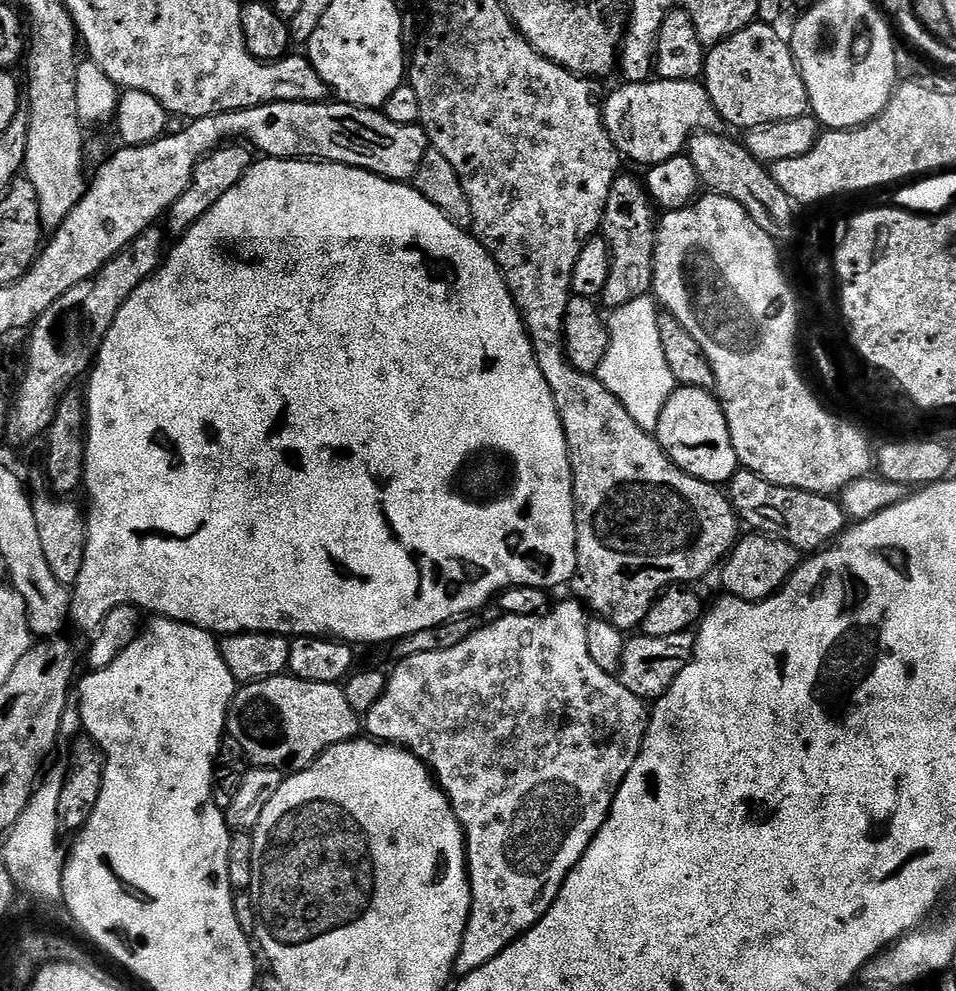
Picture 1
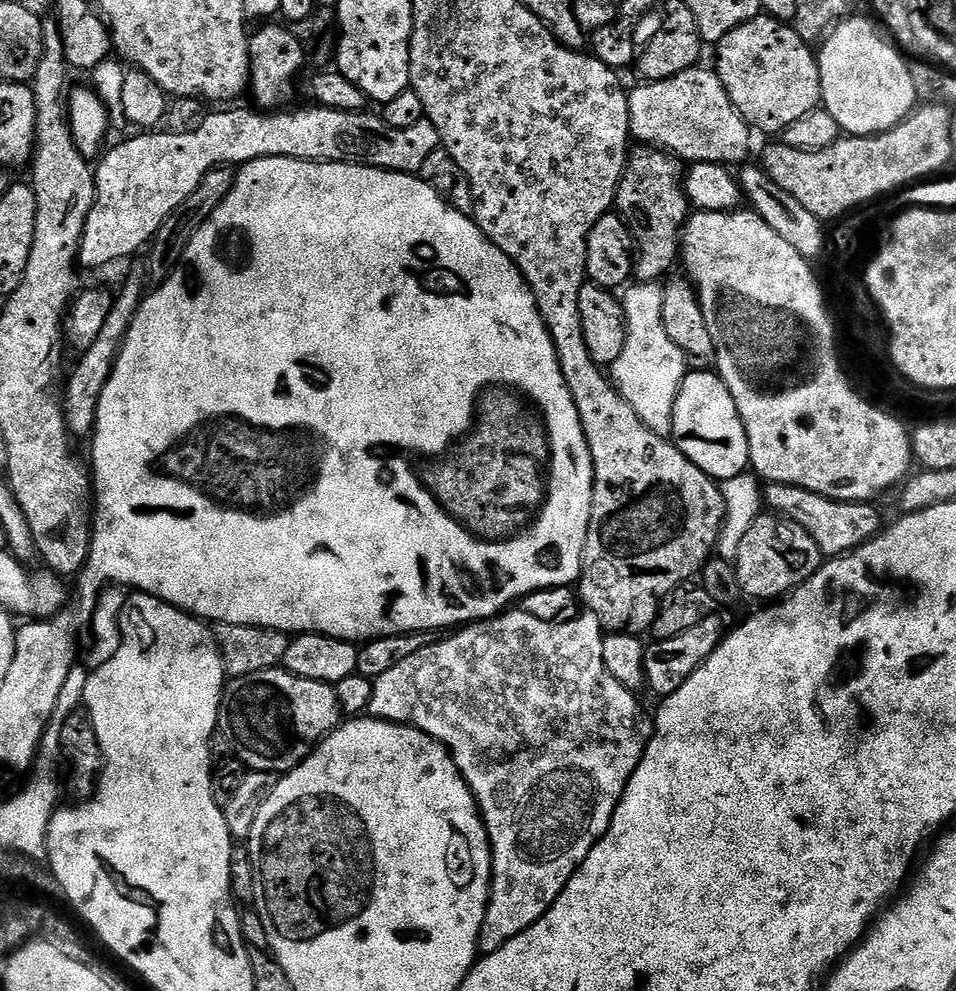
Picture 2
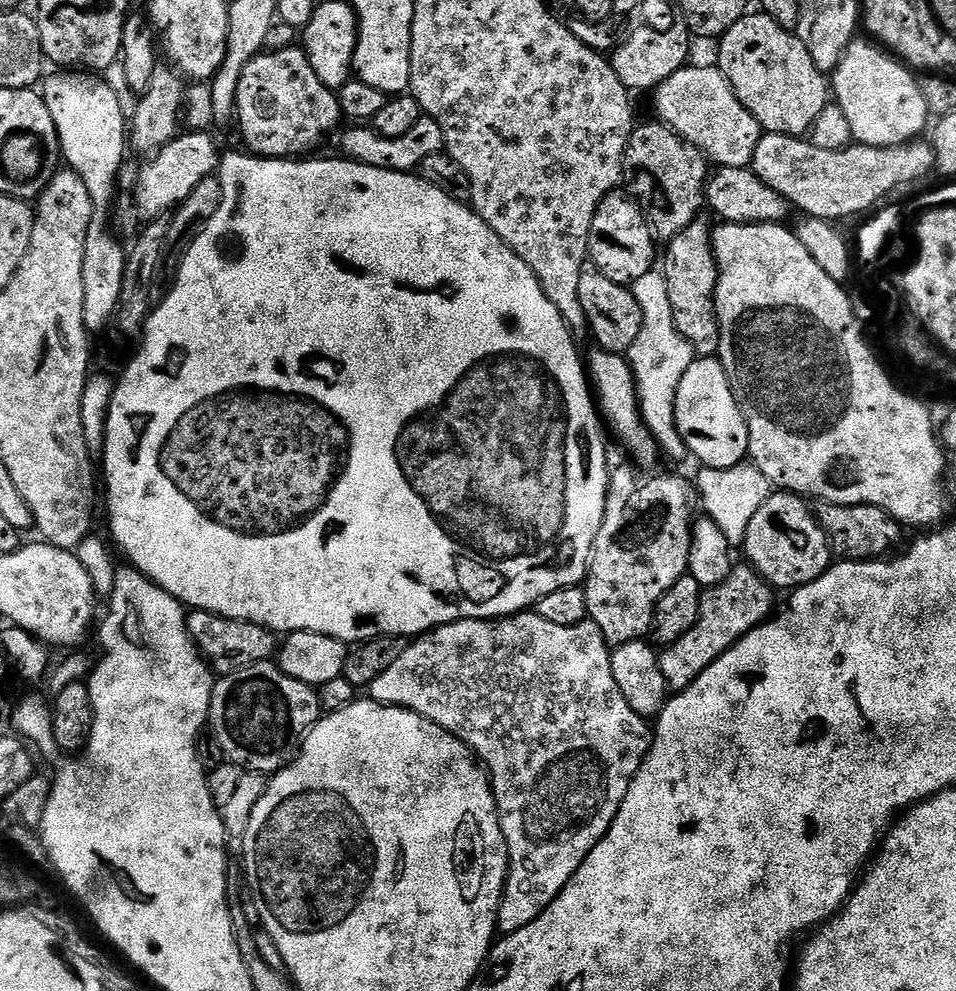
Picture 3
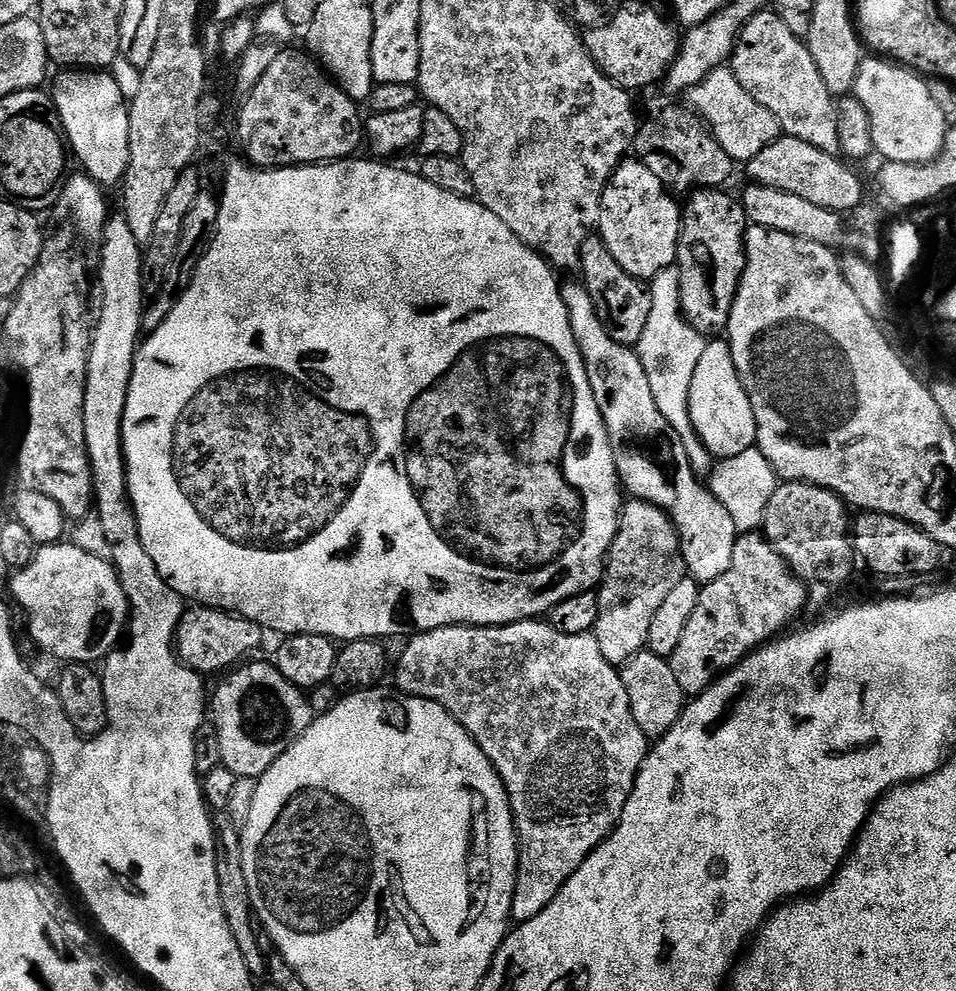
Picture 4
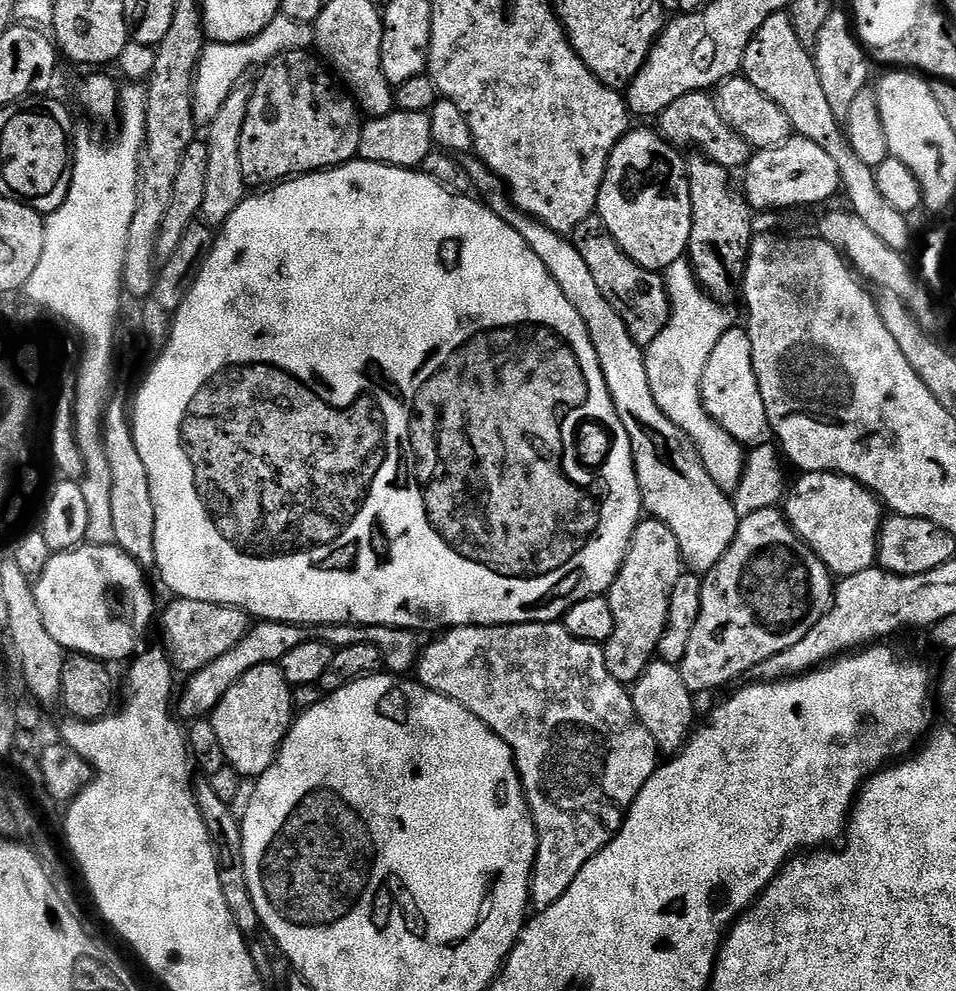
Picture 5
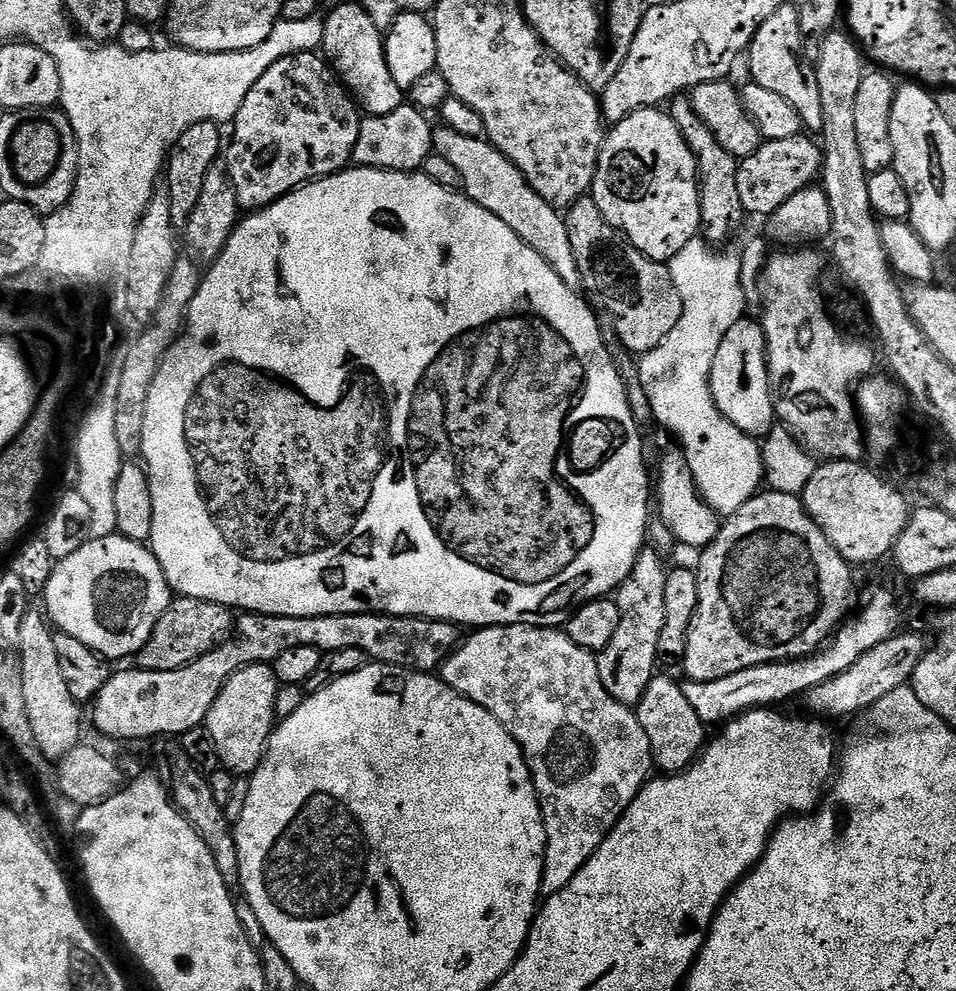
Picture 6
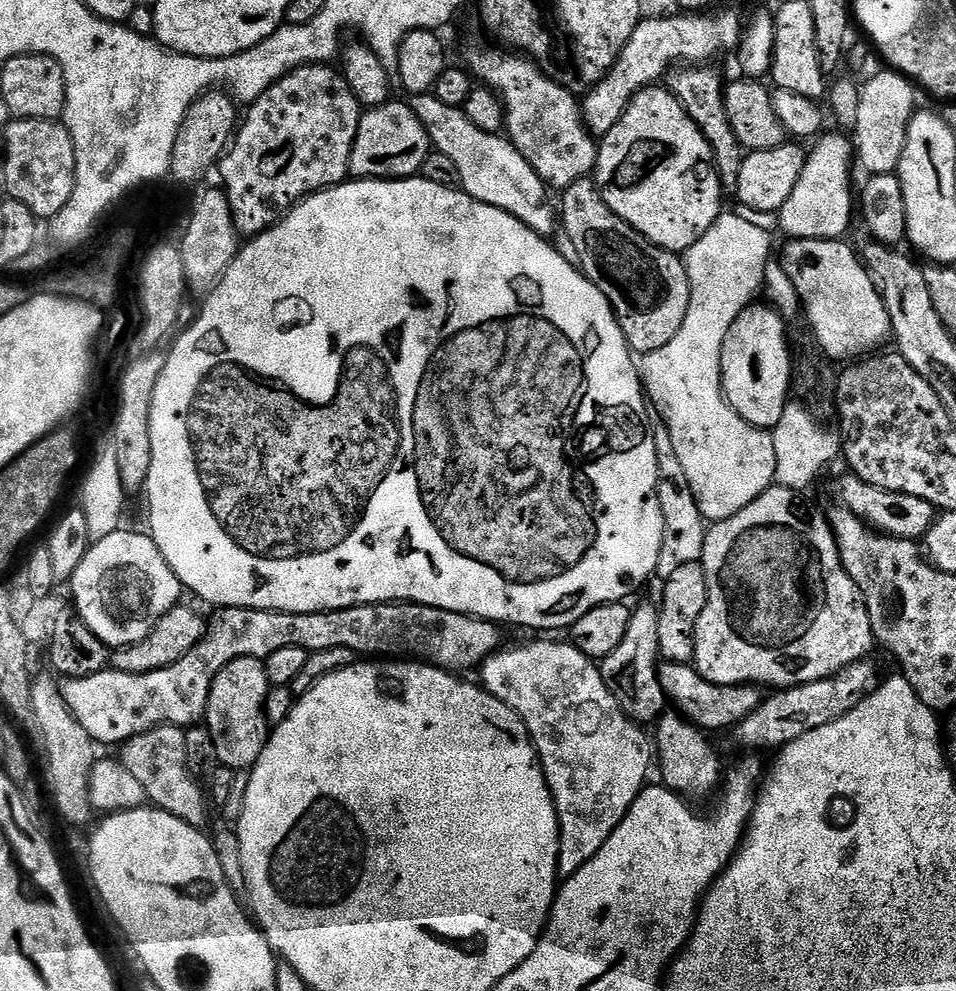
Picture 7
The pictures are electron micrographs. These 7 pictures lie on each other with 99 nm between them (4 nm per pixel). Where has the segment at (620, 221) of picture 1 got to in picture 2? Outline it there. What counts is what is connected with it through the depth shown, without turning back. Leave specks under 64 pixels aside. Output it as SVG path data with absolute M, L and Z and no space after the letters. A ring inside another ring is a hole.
M640 146L635 149L629 155L628 163L624 166L624 177L620 179L620 185L616 187L616 203L614 205L615 211L618 213L621 220L628 225L632 238L634 241L634 276L637 281L640 282L656 282L661 278L659 276L664 276L672 268L672 263L677 263L678 260L678 251L680 248L679 240L681 239L682 233L684 231L685 223L690 215L690 205L682 195L682 168L680 172L680 167L682 167L681 161L677 157L659 150L653 150L648 146Z

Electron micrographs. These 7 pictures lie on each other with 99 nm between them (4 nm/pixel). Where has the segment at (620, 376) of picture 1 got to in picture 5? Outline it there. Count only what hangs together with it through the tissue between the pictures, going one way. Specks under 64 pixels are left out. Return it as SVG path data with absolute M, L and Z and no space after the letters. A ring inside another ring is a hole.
M687 259L675 260L664 269L662 275L668 291L670 311L658 338L647 345L644 353L650 390L654 394L654 402L658 402L666 418L670 418L670 422L681 428L692 441L696 453L702 458L702 466L706 466L716 487L732 490L743 474L746 452L736 440L730 438L730 434L726 434L726 430L722 430L722 426L718 426L718 422L714 422L714 418L710 418L700 393L702 370L706 370L710 350L718 346L718 338L722 338L722 334L729 330L729 309L704 293Z

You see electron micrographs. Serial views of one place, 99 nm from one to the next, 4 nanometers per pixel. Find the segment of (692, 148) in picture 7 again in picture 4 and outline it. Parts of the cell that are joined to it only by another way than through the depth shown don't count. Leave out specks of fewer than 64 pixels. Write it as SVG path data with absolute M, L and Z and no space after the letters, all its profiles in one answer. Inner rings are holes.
M621 159L600 203L600 239L606 250L610 250L614 262L641 282L651 282L659 272L675 265L680 237L681 205L668 197L665 181L661 177L660 181L655 174L642 160Z

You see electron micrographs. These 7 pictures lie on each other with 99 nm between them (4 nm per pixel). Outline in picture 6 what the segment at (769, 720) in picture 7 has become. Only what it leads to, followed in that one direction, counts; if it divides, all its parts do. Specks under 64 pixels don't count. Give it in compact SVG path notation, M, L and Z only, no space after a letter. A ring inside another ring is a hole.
M907 630L897 632L886 642L878 642L878 646L874 646L874 650L866 650L866 654L862 654L862 658L858 658L858 662L854 662L850 670L842 670L842 674L814 686L806 693L808 708L812 711L809 713L813 717L827 718L829 721L852 716L855 712L867 713L874 706L874 702L886 698L886 694L905 687L911 681L925 651L923 638L918 633Z

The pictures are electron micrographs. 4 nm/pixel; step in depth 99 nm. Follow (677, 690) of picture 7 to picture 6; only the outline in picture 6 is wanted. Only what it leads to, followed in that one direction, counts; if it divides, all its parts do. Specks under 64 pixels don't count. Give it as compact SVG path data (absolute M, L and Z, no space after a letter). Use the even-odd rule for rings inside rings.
M884 588L878 589L865 602L864 609L858 612L841 624L831 639L817 648L811 656L805 656L802 660L780 660L776 664L750 666L746 670L738 670L738 674L730 674L726 678L710 682L685 679L682 685L686 698L704 725L723 726L753 708L772 708L780 706L783 700L792 700L795 696L803 697L814 686L842 674L842 670L850 670L850 666L854 666L854 662L858 662L858 658L862 658L866 650L874 650L878 642L886 642L901 631L900 608L896 605L895 598Z

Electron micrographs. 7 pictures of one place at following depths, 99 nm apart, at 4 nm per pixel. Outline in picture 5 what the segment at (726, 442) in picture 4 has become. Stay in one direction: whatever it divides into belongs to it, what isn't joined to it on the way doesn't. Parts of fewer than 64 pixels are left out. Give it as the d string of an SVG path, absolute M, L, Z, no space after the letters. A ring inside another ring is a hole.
M729 327L722 338L718 338L718 346L710 350L710 358L706 362L706 370L702 370L700 393L705 410L745 449L751 450L761 444L769 443L772 427L766 418L766 402L762 402L762 394L758 390L758 378L754 378L754 364L750 358L750 340L743 327Z

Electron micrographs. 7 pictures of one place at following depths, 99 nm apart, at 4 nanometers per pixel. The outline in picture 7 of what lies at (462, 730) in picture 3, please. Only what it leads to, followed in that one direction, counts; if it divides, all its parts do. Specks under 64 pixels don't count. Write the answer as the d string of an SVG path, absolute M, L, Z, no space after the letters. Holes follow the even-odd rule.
M532 640L529 644L520 644L517 648L505 647L503 650L497 651L488 657L478 669L479 683L487 692L494 694L494 698L498 698L502 702L506 702L506 706L510 706L510 710L514 710L514 714L518 714L518 718L526 726L528 736L532 739L532 744L536 748L536 759L540 762L540 769L544 772L544 777L548 783L548 789L552 795L552 801L556 807L558 814L558 826L560 827L560 849L558 850L558 873L561 877L567 878L573 876L578 870L582 870L582 866L586 866L586 862L590 862L590 858L594 858L594 854L598 854L598 850L602 850L602 846L610 838L610 834L614 834L614 830L622 822L622 818L626 818L626 814L630 810L630 806L638 798L638 794L644 791L648 776L648 767L654 764L654 744L641 725L628 719L628 716L618 706L618 702L610 694L610 690L606 686L606 682L602 678L597 661L591 660L586 654L582 654L570 642L559 644L556 640Z

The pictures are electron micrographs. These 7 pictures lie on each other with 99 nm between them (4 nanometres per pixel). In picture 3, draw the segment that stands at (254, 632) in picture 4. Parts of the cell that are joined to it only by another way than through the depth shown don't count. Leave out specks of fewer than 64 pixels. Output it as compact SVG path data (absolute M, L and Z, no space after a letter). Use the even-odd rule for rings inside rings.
M192 610L188 612L188 629L193 642L200 649L200 655L208 661L217 677L229 676L238 670L271 661L278 652L277 633L249 620L235 620L213 612Z

